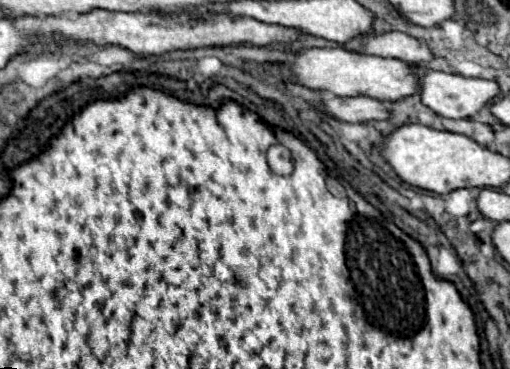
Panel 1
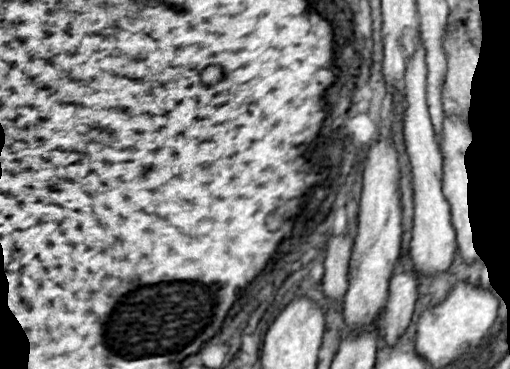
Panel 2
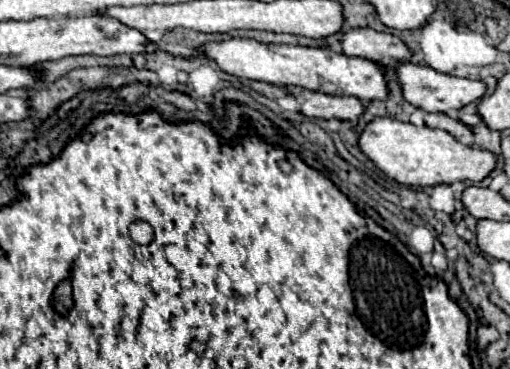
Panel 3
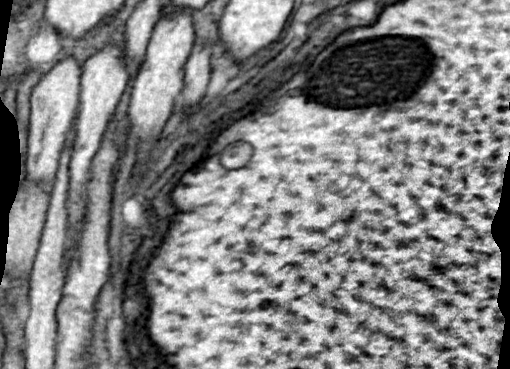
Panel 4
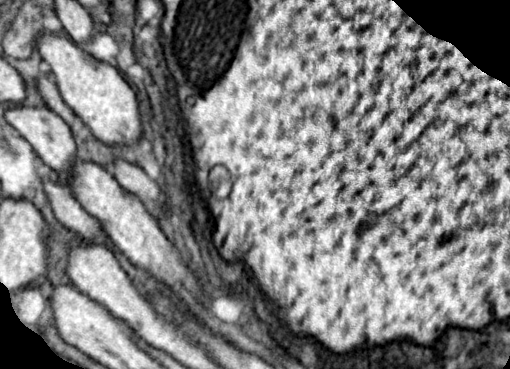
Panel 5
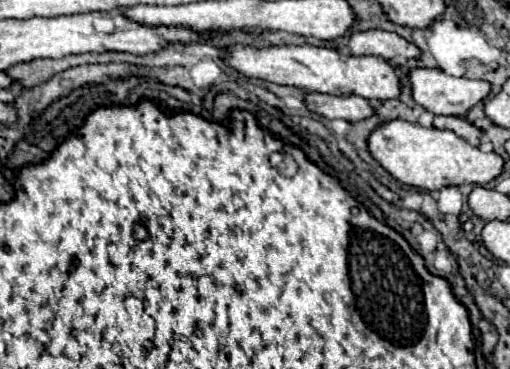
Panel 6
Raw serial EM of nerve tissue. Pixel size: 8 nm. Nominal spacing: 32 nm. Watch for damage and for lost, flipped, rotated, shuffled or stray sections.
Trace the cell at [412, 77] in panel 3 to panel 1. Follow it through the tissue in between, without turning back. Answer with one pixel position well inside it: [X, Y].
[452, 96]

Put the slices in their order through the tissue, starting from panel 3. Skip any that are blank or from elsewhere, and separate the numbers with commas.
3, 2, 6, 5, 4, 1

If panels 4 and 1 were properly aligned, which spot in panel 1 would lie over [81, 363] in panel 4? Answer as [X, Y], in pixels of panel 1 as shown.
[50, 42]

